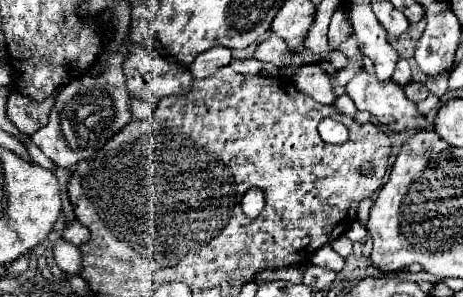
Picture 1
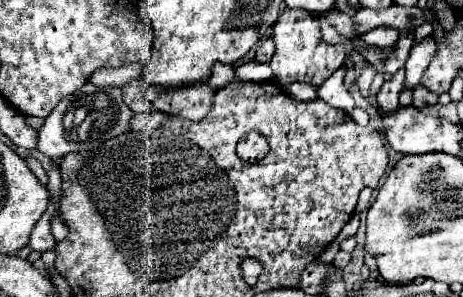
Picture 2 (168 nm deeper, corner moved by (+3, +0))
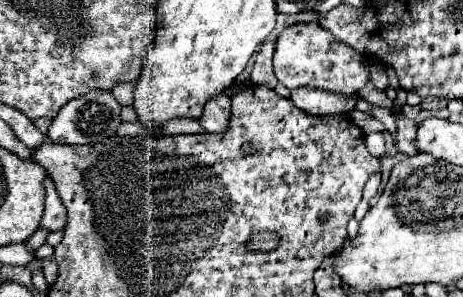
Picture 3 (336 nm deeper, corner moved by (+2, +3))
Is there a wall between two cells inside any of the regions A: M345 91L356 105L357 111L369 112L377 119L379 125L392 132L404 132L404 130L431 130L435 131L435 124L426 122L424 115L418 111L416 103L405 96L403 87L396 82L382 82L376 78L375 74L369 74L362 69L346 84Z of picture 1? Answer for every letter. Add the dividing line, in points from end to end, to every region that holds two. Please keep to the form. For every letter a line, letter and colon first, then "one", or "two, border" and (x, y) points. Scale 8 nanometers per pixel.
A: one

